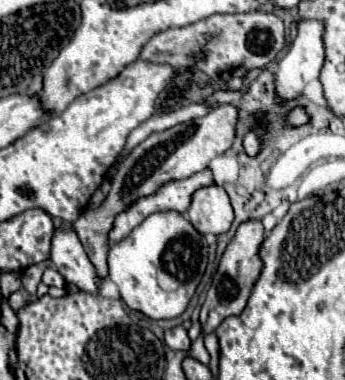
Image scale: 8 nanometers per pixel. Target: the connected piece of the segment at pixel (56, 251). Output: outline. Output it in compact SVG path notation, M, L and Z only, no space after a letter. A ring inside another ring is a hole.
M61 223L51 239L51 263L67 283L75 283L85 293L97 293L101 281L95 275L79 237L71 223Z

